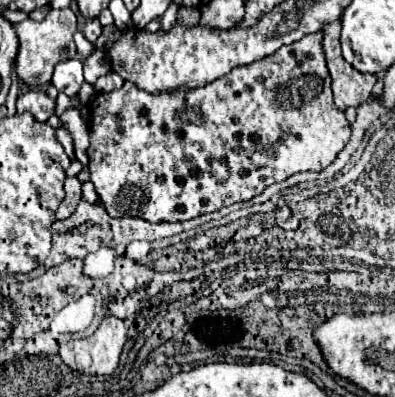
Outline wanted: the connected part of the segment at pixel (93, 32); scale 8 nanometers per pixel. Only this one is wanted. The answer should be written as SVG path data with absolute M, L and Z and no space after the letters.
M92 19L92 21L88 21L86 23L86 27L84 27L84 37L92 43L92 45L96 45L96 39L100 37L100 33L102 33L102 25L98 23L98 19Z

